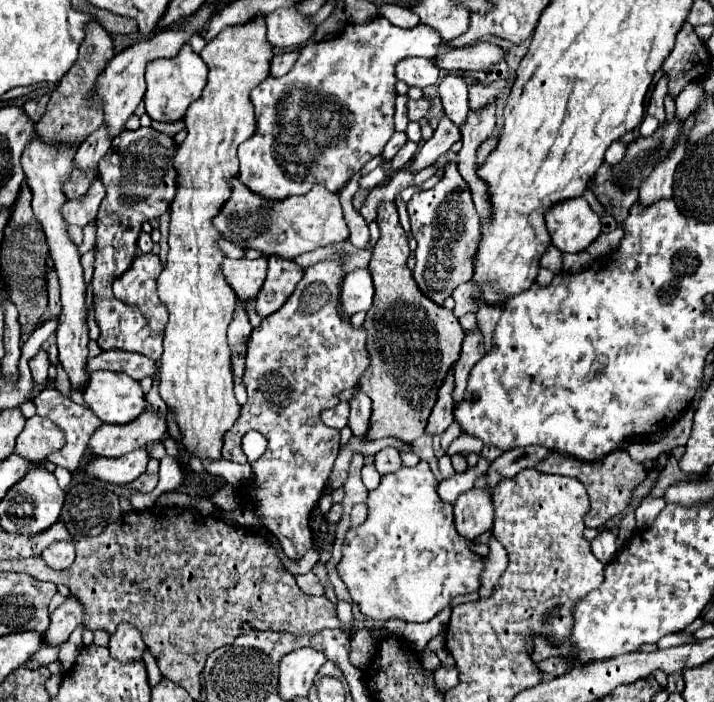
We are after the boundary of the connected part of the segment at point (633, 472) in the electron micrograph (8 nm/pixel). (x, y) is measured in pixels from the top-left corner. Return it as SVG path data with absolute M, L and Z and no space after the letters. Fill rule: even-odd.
M624 448L614 450L612 454L608 454L608 458L600 458L600 462L598 460L596 462L580 462L578 458L552 452L544 462L540 462L536 466L536 470L544 470L546 474L572 476L572 478L580 480L586 486L588 496L590 496L590 512L586 516L586 526L588 528L600 528L610 518L622 514L628 506L632 490L646 478L646 468L642 464L632 462L630 454Z

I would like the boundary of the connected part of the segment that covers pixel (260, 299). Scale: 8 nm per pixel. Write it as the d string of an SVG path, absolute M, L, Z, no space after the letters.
M270 256L268 260L268 278L260 290L260 294L256 296L256 312L266 318L272 312L276 312L286 298L292 294L292 290L296 288L296 284L300 282L304 274L304 268L298 266L292 260L280 258L280 256Z

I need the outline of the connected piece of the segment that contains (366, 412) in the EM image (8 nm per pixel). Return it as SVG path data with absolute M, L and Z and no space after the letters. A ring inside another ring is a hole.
M356 392L356 396L350 400L350 418L348 426L352 428L354 436L364 436L370 426L372 416L372 402L364 392Z

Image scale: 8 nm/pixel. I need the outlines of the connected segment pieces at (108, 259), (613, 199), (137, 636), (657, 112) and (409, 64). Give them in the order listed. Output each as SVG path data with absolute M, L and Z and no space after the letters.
M154 128L124 130L112 140L108 154L100 160L98 174L106 188L106 198L98 208L98 234L96 234L96 264L94 264L94 302L96 302L96 322L100 326L98 344L102 350L130 350L140 352L152 360L162 356L162 332L152 332L144 316L124 302L116 300L112 294L112 282L122 276L136 256L136 240L142 230L142 222L158 218L170 210L176 196L174 156L178 144L172 136L162 134Z
M602 164L600 170L596 172L596 188L594 194L598 196L600 204L616 218L616 222L620 224L626 216L630 206L638 200L638 192L630 190L630 192L622 192L620 188L616 188L612 184L612 172L610 172L610 164Z
M120 622L116 632L110 636L108 648L116 660L128 662L128 660L142 658L142 652L146 646L144 646L142 634L140 634L140 630L136 630L136 626L132 626L130 622Z
M662 76L650 96L650 102L648 102L648 114L652 114L656 120L662 122L662 118L666 118L666 112L664 112L664 96L668 92L668 76Z
M404 58L396 66L396 78L406 82L408 86L418 86L418 88L436 84L438 72L440 70L436 68L434 58Z

